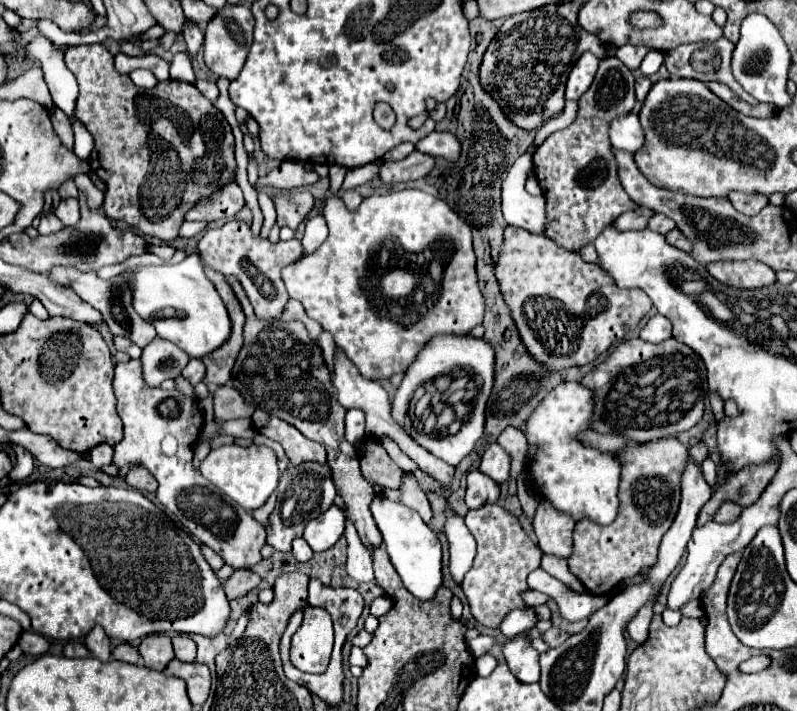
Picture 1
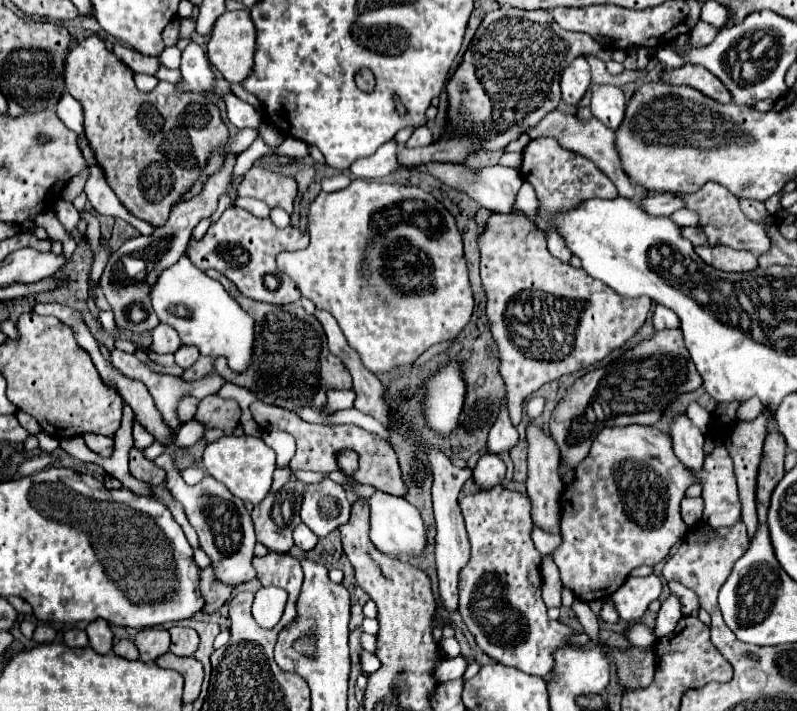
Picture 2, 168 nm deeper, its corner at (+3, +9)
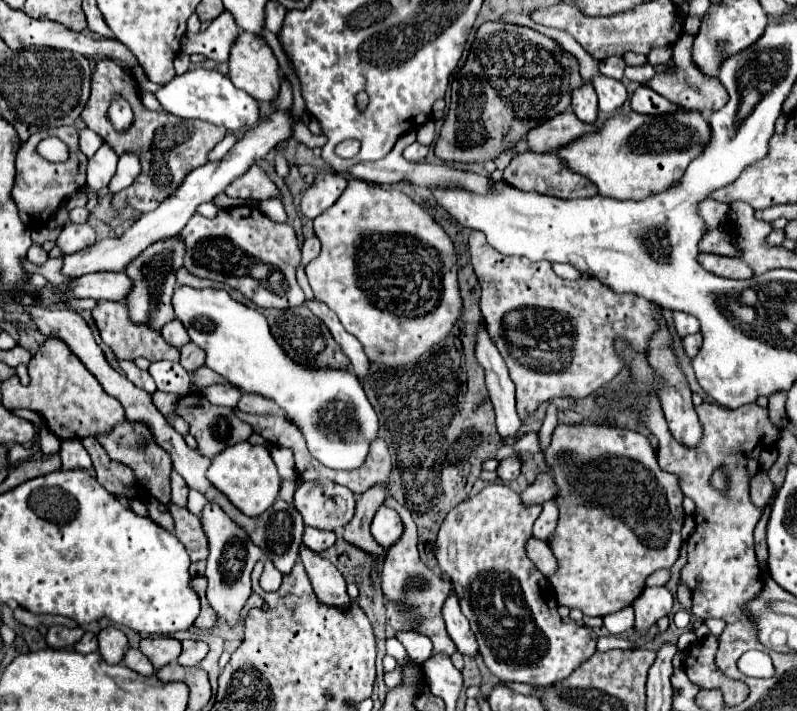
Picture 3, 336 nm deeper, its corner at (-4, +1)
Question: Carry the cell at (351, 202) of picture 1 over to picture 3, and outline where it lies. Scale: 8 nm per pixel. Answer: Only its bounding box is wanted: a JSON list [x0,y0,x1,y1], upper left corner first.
[301,174,349,218]

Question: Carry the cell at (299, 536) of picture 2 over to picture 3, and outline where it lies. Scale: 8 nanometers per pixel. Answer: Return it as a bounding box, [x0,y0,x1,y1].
[303,528,335,552]

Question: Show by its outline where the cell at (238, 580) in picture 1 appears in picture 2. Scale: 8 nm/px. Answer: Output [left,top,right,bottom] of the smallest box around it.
[200,566,232,614]

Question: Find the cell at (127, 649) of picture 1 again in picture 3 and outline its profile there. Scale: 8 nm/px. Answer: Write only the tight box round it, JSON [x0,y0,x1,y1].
[123,648,155,676]

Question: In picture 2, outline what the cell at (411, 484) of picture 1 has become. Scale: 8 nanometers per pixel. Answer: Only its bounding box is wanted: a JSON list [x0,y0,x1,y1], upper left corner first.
[250,402,406,496]

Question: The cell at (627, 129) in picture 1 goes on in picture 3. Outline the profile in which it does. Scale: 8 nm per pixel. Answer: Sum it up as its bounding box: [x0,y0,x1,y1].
[591,74,627,114]

